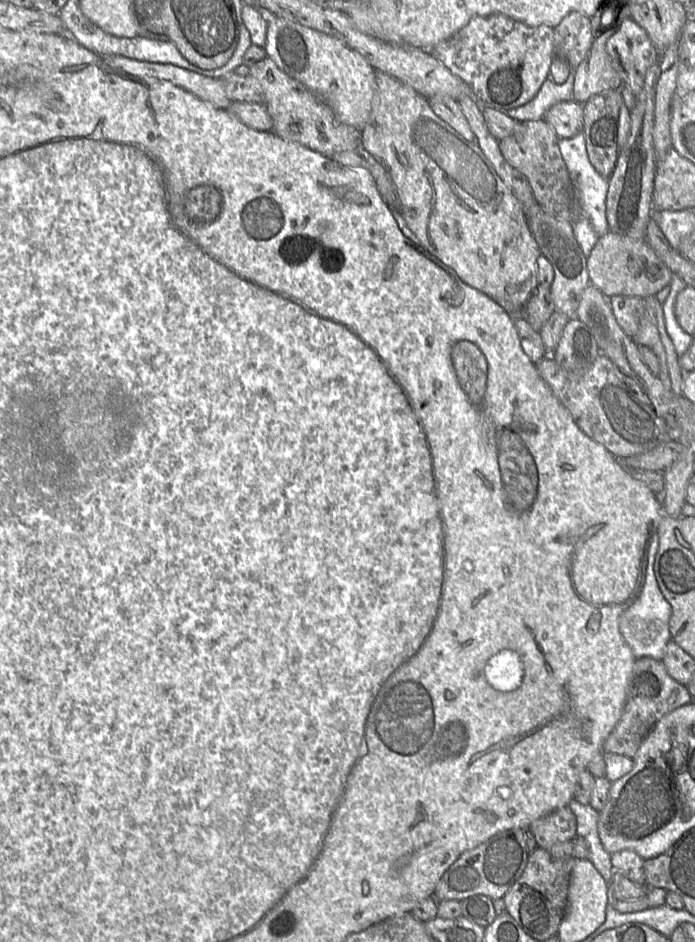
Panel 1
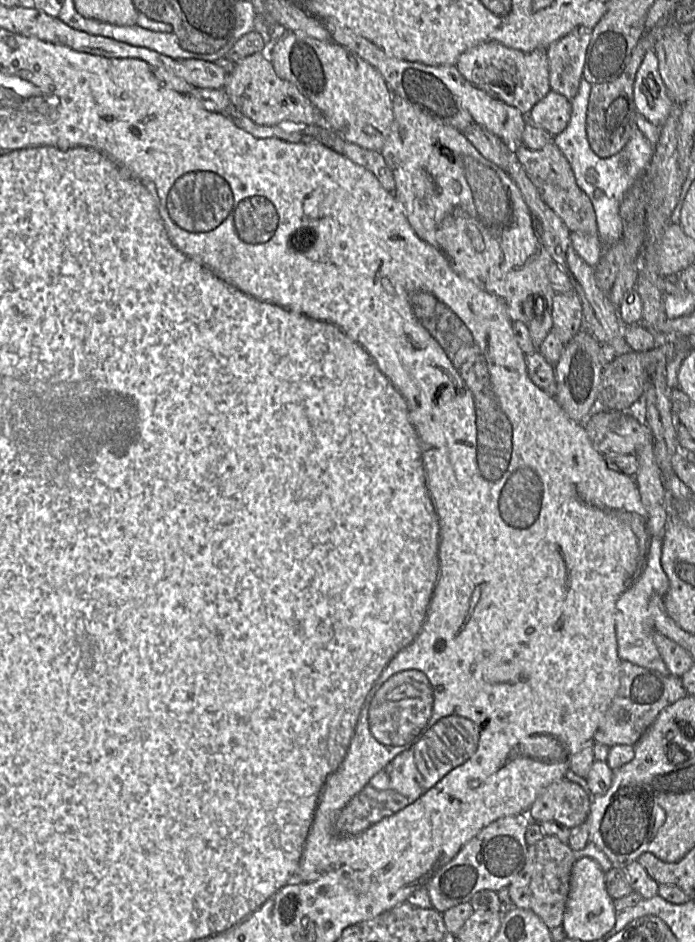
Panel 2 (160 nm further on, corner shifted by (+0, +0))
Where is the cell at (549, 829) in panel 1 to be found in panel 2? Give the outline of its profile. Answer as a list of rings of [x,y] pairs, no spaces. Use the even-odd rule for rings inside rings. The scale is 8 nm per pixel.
[[[562,778],[539,794],[527,814],[537,823],[554,821],[572,829],[587,821],[591,798],[580,785]]]

